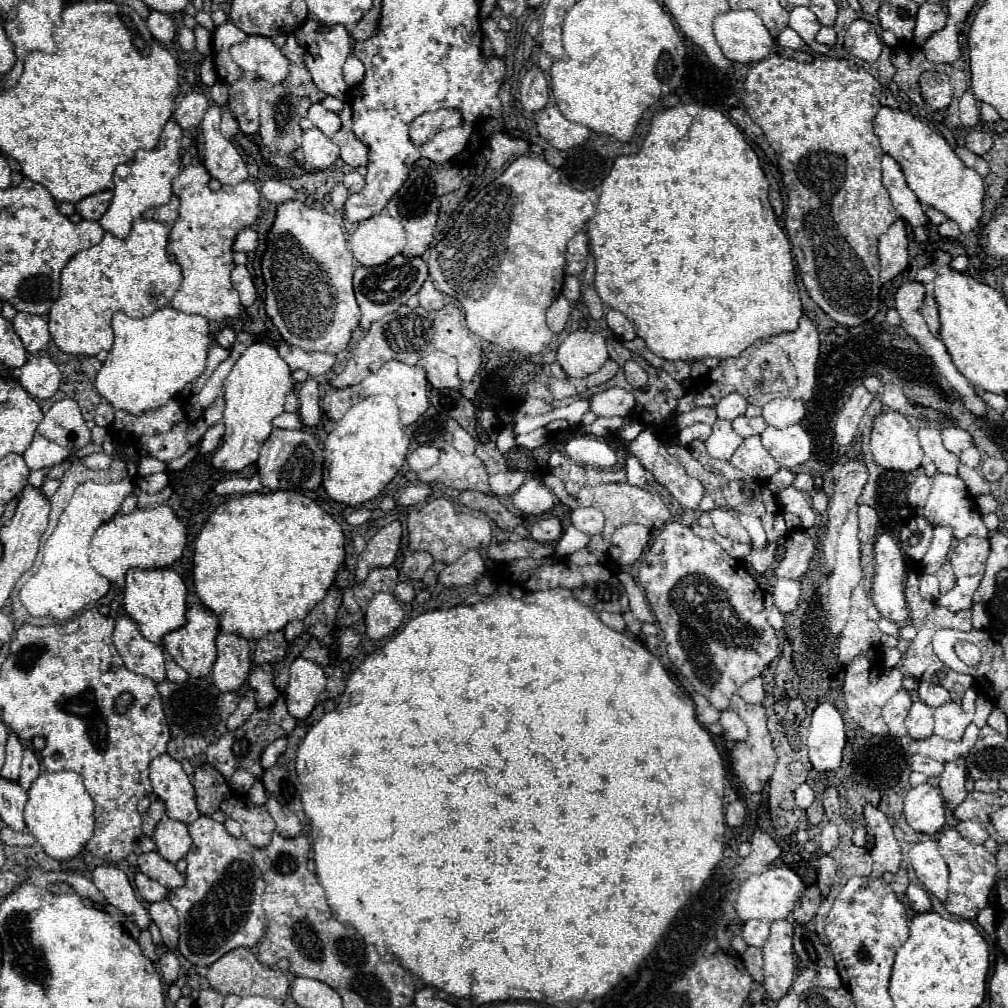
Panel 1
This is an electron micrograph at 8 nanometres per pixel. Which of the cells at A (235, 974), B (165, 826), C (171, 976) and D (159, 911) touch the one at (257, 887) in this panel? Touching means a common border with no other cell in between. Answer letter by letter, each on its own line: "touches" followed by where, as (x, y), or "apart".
A: touches (227, 952)
B: touches (191, 839)
C: touches (179, 955)
D: touches (178, 920)

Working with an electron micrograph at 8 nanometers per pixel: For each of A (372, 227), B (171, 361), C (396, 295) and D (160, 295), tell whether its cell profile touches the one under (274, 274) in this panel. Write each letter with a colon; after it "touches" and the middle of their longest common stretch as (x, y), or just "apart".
A: touches (351, 249)
B: apart
C: touches (354, 293)
D: apart

